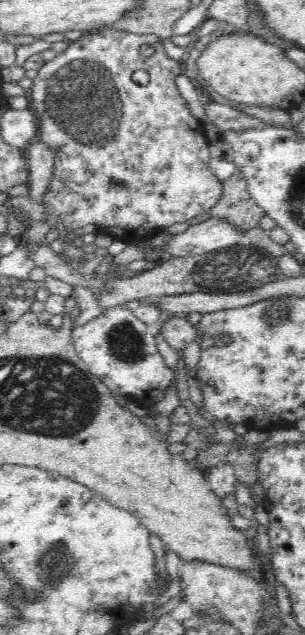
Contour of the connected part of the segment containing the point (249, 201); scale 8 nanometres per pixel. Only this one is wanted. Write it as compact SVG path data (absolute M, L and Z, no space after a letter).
M238 170L222 181L223 193L219 201L209 209L209 218L219 218L231 222L235 228L247 231L259 227L265 210L255 203L248 192L248 185Z

